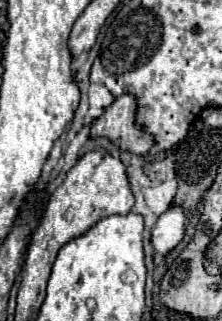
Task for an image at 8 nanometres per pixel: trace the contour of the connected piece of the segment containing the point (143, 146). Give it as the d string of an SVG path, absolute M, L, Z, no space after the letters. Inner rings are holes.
M120 95L116 101L100 115L92 129L90 135L94 137L108 137L114 141L120 149L126 149L134 155L146 155L154 145L156 139L142 129L136 123L136 111L138 111L138 99L132 95Z

